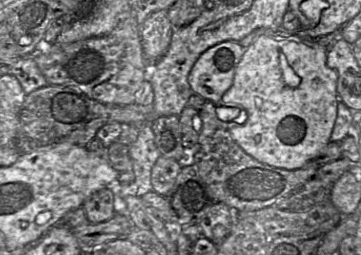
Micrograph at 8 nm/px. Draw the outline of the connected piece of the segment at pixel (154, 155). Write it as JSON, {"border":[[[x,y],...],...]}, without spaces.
{"border":[[[150,122],[142,124],[135,142],[128,145],[128,154],[132,161],[134,181],[122,185],[116,179],[108,185],[114,198],[115,214],[126,215],[125,198],[127,196],[142,197],[152,191],[151,172],[155,162],[161,156],[154,142],[154,133]]]}

